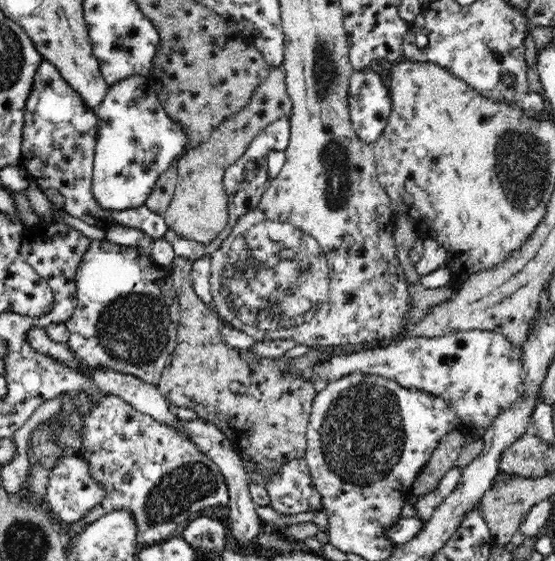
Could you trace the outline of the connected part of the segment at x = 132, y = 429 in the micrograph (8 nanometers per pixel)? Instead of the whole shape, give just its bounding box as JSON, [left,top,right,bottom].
[78,394,228,544]

